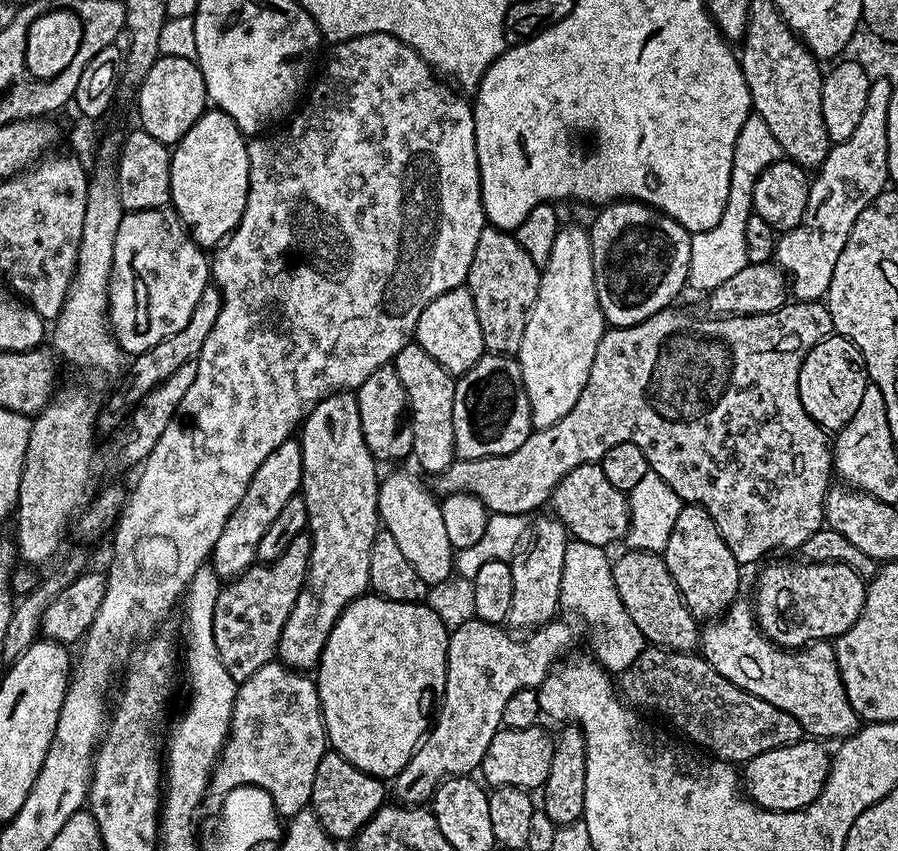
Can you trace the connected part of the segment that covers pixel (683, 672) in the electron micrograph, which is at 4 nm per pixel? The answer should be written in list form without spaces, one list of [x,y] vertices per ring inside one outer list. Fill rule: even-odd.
[[[655,646],[645,647],[634,664],[619,673],[618,692],[631,707],[645,713],[657,712],[658,715],[665,716],[678,731],[685,732],[693,740],[691,743],[697,749],[705,748],[700,750],[711,754],[715,759],[726,760],[733,766],[743,765],[758,754],[766,754],[766,750],[778,750],[782,746],[797,744],[806,736],[798,718],[790,718],[786,710],[778,710],[778,706],[770,706],[770,702],[762,702],[762,698],[734,686],[734,682],[718,674],[714,666],[707,664],[700,654],[671,652],[668,648]]]

